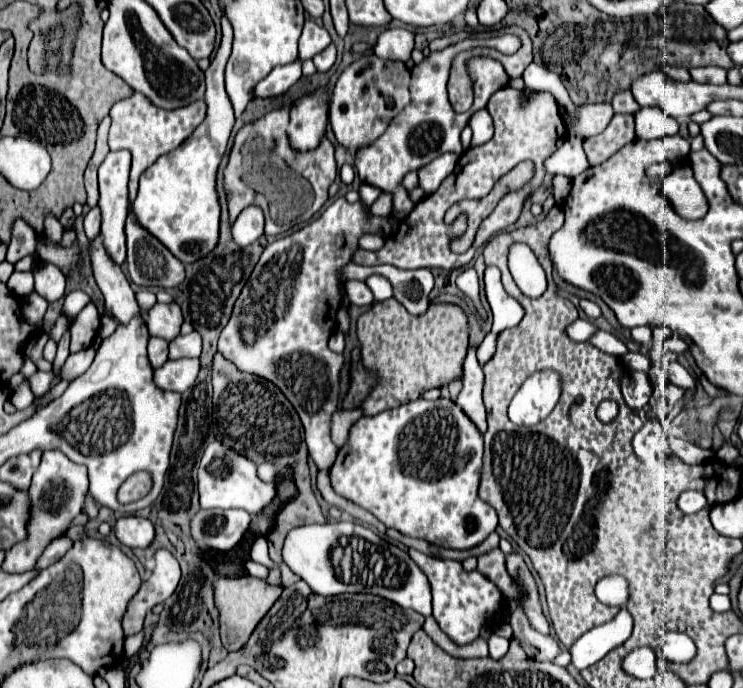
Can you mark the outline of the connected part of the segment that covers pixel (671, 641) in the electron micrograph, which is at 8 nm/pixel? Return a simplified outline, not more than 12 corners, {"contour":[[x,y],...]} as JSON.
{"contour":[[669,632],[662,654],[669,662],[687,663],[696,655],[693,640]]}

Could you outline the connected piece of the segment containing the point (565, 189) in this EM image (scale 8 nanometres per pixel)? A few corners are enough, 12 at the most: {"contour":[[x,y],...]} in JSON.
{"contour":[[567,176],[553,178],[553,196],[563,204],[571,192],[571,180]]}

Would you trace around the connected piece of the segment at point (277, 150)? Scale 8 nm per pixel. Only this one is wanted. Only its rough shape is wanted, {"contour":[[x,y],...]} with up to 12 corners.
{"contour":[[291,104],[239,128],[223,170],[229,224],[307,222],[337,176],[327,136],[295,152]]}

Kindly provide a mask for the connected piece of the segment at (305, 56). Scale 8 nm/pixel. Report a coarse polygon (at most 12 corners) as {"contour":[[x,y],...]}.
{"contour":[[305,20],[299,60],[309,60],[331,44],[329,32]]}

